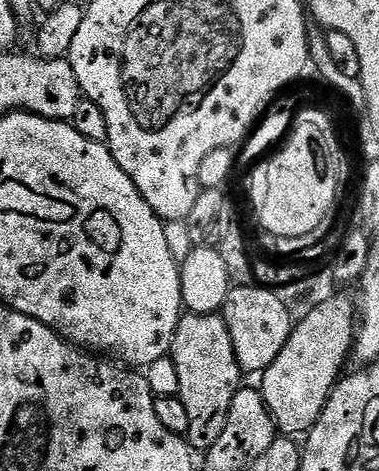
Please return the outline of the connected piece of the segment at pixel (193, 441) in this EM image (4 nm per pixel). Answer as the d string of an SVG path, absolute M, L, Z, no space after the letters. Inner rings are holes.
M188 313L182 314L179 325L175 329L175 341L173 342L173 349L171 352L171 358L175 361L175 370L179 373L179 393L177 398L183 401L183 406L187 408L187 433L184 438L187 440L190 448L194 452L204 453L211 449L211 445L215 445L215 441L219 441L219 437L223 437L223 429L227 429L227 413L231 413L231 401L235 401L235 393L241 390L243 386L243 372L239 361L235 357L235 345L231 341L231 333L227 329L225 324L224 314L218 313L216 315L190 315Z

